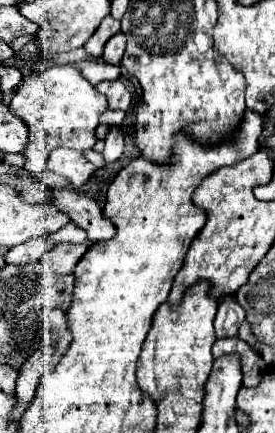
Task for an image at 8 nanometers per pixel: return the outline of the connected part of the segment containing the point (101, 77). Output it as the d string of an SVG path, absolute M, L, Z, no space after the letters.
M76 63L80 73L92 83L98 85L100 81L114 81L120 77L120 67L118 65L108 65L108 63Z

